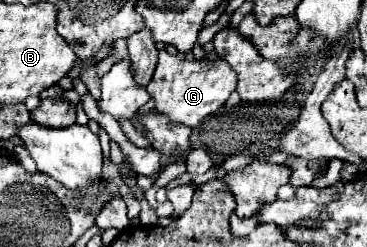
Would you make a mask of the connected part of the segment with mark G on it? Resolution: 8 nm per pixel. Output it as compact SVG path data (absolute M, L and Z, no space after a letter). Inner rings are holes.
M160 51L158 65L146 91L154 99L154 109L170 119L172 125L196 127L204 117L212 115L236 89L236 73L226 61L186 61L168 51Z

